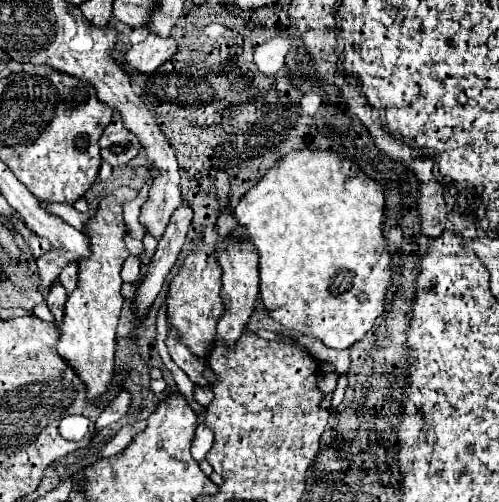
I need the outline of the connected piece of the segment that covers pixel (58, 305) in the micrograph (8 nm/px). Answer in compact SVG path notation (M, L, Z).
M56 280L52 284L52 288L48 290L48 296L46 296L46 304L48 308L52 310L54 314L54 320L60 320L64 316L64 302L66 302L66 288Z

